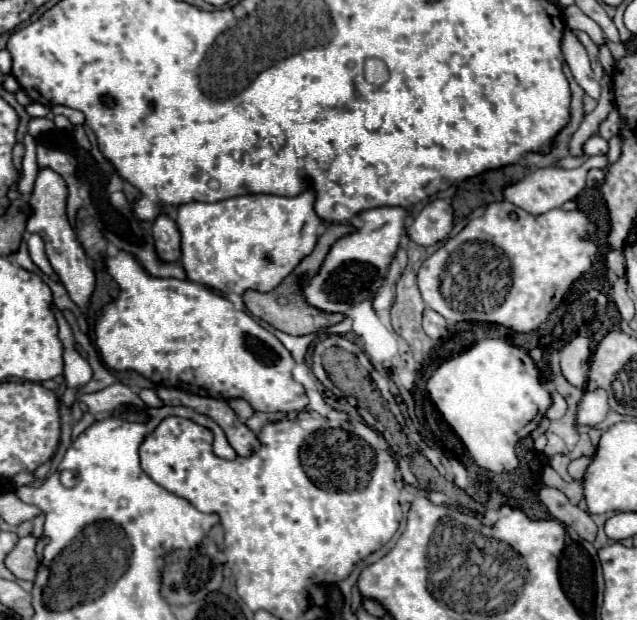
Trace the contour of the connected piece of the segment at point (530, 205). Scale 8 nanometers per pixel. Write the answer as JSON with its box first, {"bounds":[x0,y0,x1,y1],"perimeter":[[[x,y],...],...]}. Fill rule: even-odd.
{"bounds":[504,155,607,214],"perimeter":[[[599,155],[589,156],[580,168],[574,168],[574,170],[566,170],[566,168],[558,168],[558,166],[540,168],[540,170],[534,170],[532,174],[524,176],[524,180],[506,186],[504,198],[530,214],[544,214],[544,212],[558,208],[564,202],[576,198],[578,192],[582,192],[586,187],[586,172],[592,168],[604,168],[606,165],[607,155]]]}

